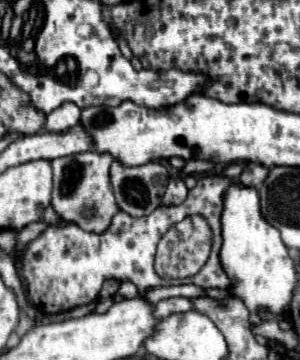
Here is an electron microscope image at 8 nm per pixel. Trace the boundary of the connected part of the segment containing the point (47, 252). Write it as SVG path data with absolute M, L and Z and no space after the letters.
M210 174L198 178L198 184L188 192L188 198L178 206L168 208L156 208L152 214L142 218L132 218L130 214L118 212L110 224L110 228L102 234L86 232L76 224L68 224L64 228L60 226L48 226L36 240L32 240L26 248L26 254L22 258L24 262L24 280L28 282L28 292L32 304L46 314L60 314L66 310L72 310L82 304L90 304L98 298L100 286L108 278L116 278L120 282L130 280L138 286L140 292L162 286L162 278L154 276L154 252L160 236L172 226L178 224L182 218L192 214L202 214L212 232L212 254L208 262L202 266L202 270L192 278L182 280L164 280L164 286L176 286L176 284L196 284L202 288L222 288L228 290L232 286L230 278L226 276L222 264L220 264L220 246L222 246L222 222L220 214L224 208L224 194L232 186L232 180L226 176Z

